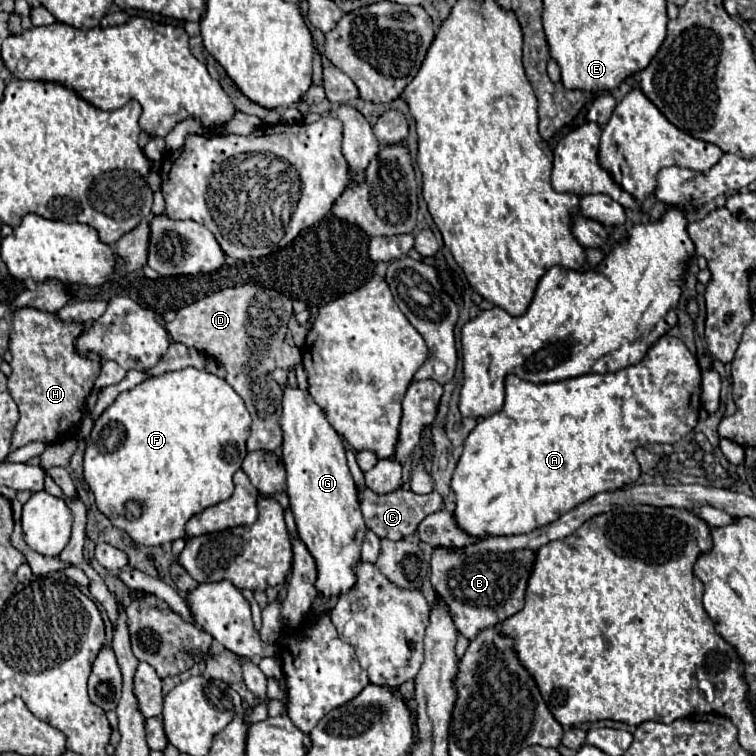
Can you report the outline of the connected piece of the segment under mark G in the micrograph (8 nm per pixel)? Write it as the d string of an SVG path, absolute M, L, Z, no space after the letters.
M282 386L282 416L278 420L284 440L282 440L282 462L288 474L288 498L290 498L290 508L298 526L298 536L300 540L308 546L310 554L316 560L318 566L318 592L324 596L338 596L354 586L354 572L352 566L360 560L360 546L364 540L366 524L362 520L360 504L358 504L358 494L356 486L350 474L350 468L346 464L346 450L342 444L342 438L338 432L332 428L332 424L326 418L326 412L322 406L314 402L314 398L306 392L300 390L298 386Z

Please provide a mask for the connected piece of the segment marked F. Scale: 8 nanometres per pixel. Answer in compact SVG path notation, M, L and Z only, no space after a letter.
M184 368L178 372L166 372L156 378L146 378L136 388L122 392L114 400L114 404L94 422L90 442L86 446L86 456L84 456L84 480L96 498L98 510L104 516L108 516L114 526L128 532L128 536L136 544L160 546L164 542L174 542L176 538L184 538L184 524L190 520L190 516L202 512L208 506L214 506L222 500L228 500L232 496L232 492L234 492L232 476L236 470L240 470L242 460L246 458L246 440L250 436L250 424L252 424L252 418L250 418L250 412L246 410L244 400L238 396L238 392L224 378L218 378L216 374L210 374L210 372L198 370L198 368Z

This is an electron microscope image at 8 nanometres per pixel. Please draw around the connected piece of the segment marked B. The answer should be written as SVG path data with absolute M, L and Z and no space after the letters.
M438 546L434 548L430 560L430 580L436 594L450 606L450 616L458 632L472 640L478 630L496 626L522 610L534 560L534 550L464 554L460 550Z

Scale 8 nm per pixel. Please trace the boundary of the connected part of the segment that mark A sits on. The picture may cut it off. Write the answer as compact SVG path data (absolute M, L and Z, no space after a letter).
M674 336L660 338L648 350L648 356L642 358L642 362L622 368L618 372L610 372L610 374L584 374L584 376L576 376L576 378L568 378L560 382L550 382L550 384L532 384L532 382L520 380L514 374L508 374L506 376L506 400L504 400L502 410L488 418L478 420L476 428L468 434L464 442L464 452L454 470L452 492L456 496L454 516L456 516L458 526L462 526L472 536L514 536L518 532L530 532L530 530L536 530L538 526L558 520L560 514L564 514L566 510L572 510L574 506L590 500L592 496L600 492L614 492L614 490L634 484L640 478L640 464L636 462L636 456L634 456L634 450L638 446L646 446L650 442L672 442L674 444L682 440L688 432L692 432L694 426L698 424L700 378L702 378L702 372L700 372L696 356L684 346L680 338L674 338Z

